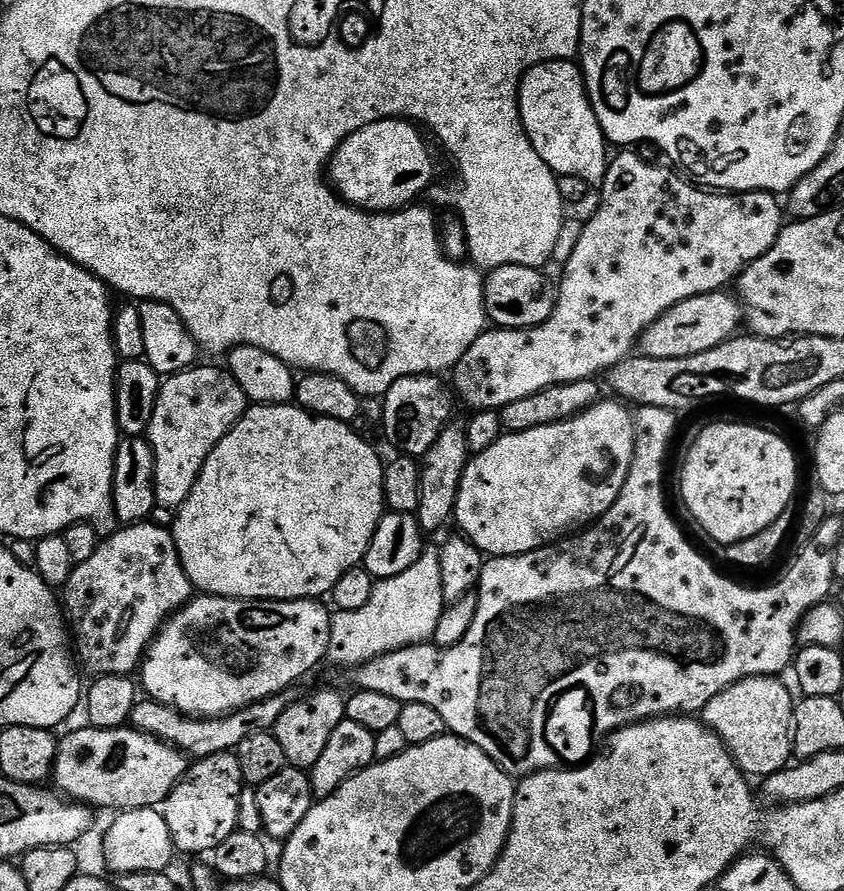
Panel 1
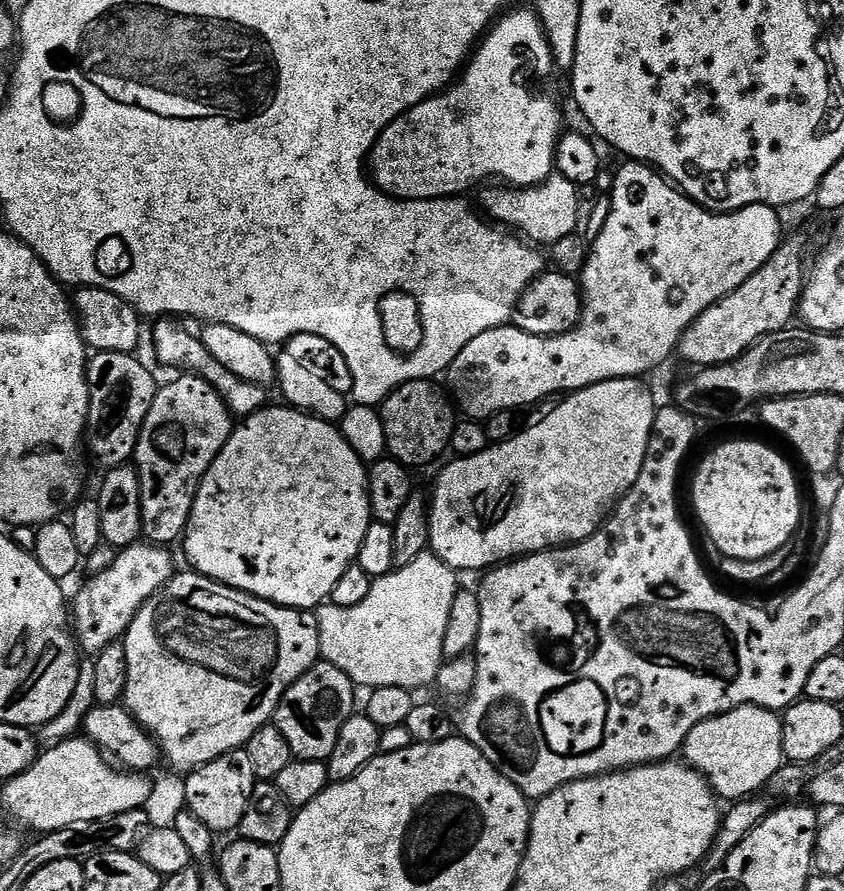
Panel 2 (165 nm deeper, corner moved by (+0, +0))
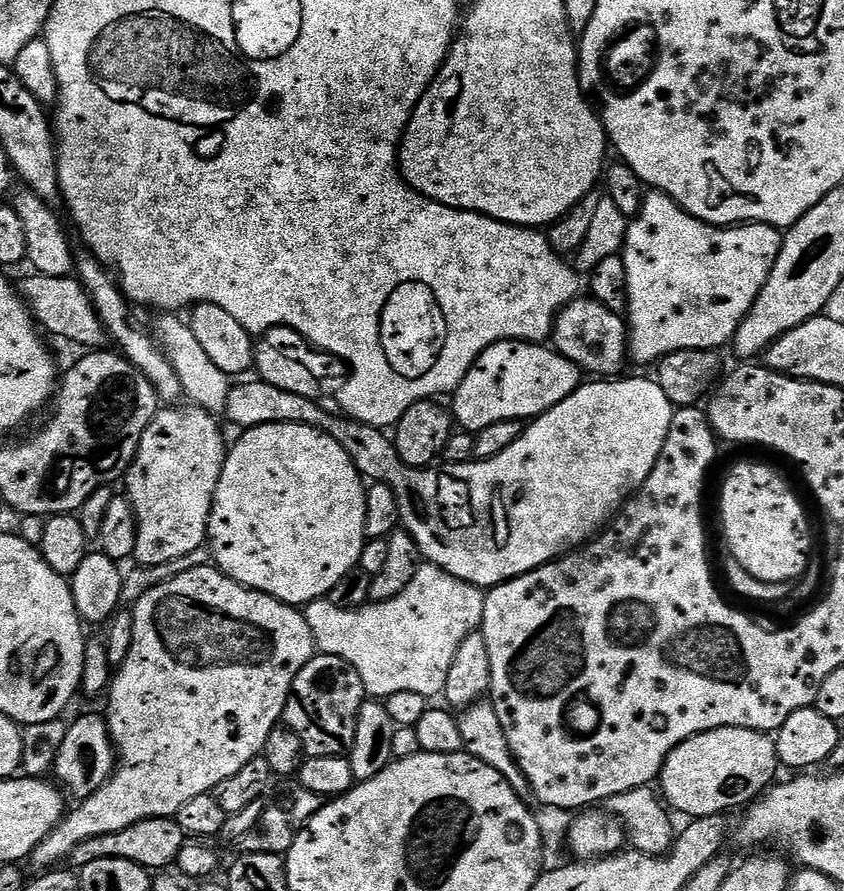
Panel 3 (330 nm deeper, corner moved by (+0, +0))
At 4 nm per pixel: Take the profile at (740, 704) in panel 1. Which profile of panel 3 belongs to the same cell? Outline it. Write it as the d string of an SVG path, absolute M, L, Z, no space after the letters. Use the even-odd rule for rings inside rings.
M719 728L682 741L666 758L658 777L658 788L667 807L677 808L687 818L719 816L731 813L731 808L743 809L751 805L777 779L776 768L776 741L769 733L749 728Z

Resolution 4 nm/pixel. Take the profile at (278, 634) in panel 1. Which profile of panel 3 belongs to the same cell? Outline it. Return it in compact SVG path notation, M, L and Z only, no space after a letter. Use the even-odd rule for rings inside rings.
M215 566L191 568L189 572L178 574L173 580L168 580L165 584L159 584L157 588L150 589L142 599L136 601L131 609L131 614L134 622L134 638L130 642L130 650L126 654L126 658L115 669L110 687L106 692L108 733L112 736L118 757L116 771L93 796L79 801L75 805L77 808L73 812L71 809L57 824L54 831L32 851L30 864L40 868L36 870L48 870L59 865L56 864L59 860L65 861L74 848L80 843L86 842L87 839L126 830L131 824L142 822L148 817L175 817L176 812L182 810L182 806L186 806L186 802L190 802L190 798L207 796L219 784L226 782L226 778L234 778L234 774L238 774L238 770L242 770L242 766L246 766L246 762L250 762L254 757L263 753L266 738L270 738L270 730L274 730L281 723L284 707L288 701L288 692L292 689L294 678L302 670L302 666L306 666L306 662L310 662L318 652L314 634L299 607L283 604L282 601L267 596L265 592L253 592L251 588L244 588Z

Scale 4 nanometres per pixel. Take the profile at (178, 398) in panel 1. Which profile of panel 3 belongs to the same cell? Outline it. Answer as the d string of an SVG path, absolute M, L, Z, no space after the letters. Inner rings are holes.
M164 406L157 411L156 417L142 434L136 456L126 473L126 495L136 515L134 560L137 565L146 568L162 566L162 562L174 562L174 558L182 558L205 547L214 490L218 486L226 455L224 436L216 425L217 417L213 413L195 406L176 407L180 406Z

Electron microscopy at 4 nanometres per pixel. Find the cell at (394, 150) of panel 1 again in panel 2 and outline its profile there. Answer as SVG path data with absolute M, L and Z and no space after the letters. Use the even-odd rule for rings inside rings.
M531 10L516 11L509 11L495 21L494 27L479 41L478 47L467 61L462 72L462 78L457 79L443 92L422 101L418 106L409 108L407 112L403 112L393 124L386 126L386 130L376 139L376 144L372 147L370 157L370 179L381 192L384 192L387 196L394 196L397 200L443 200L445 198L463 197L463 192L470 191L475 184L480 184L483 180L490 180L486 182L495 181L492 180L495 176L500 179L497 181L503 182L505 185L515 189L522 189L539 185L553 175L556 167L557 144L559 144L562 137L560 127L563 126L564 120L560 117L559 106L550 97L539 96L536 93L536 83L539 80L546 79L551 72L554 72L552 48L548 44L548 35L544 33L544 26L540 22L540 17Z

